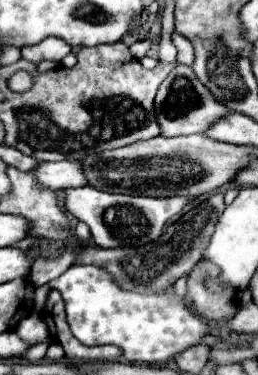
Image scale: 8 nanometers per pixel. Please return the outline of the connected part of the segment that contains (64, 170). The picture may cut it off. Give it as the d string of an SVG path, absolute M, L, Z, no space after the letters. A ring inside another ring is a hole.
M76 160L36 164L32 176L38 180L38 184L50 190L64 190L64 188L76 188L86 184L84 174L80 172L80 164Z

